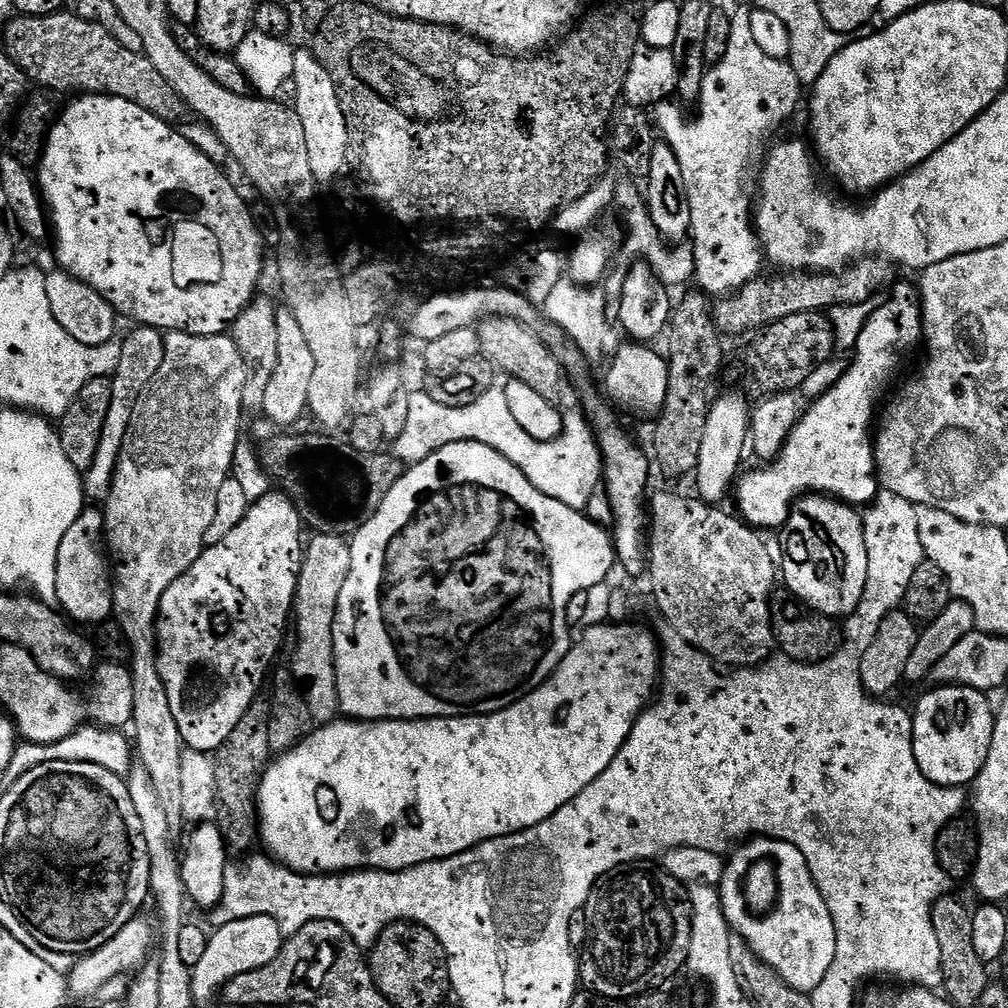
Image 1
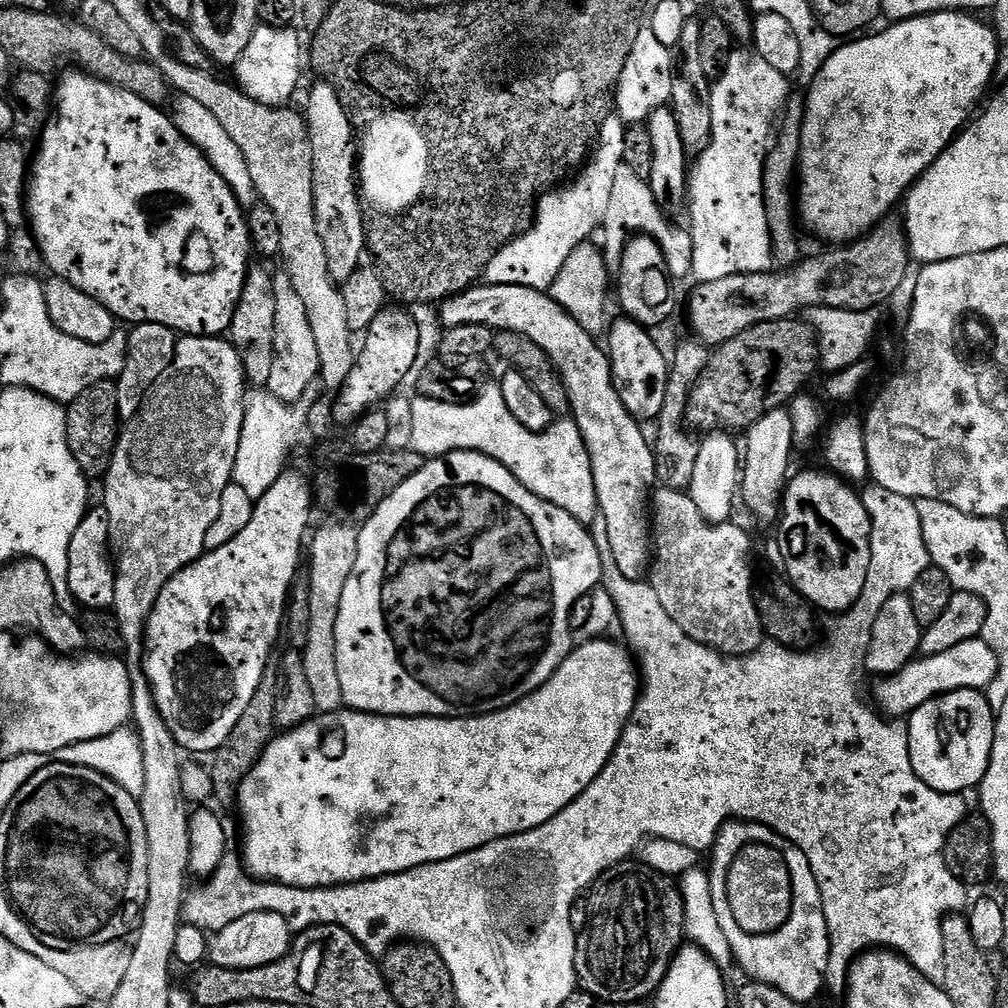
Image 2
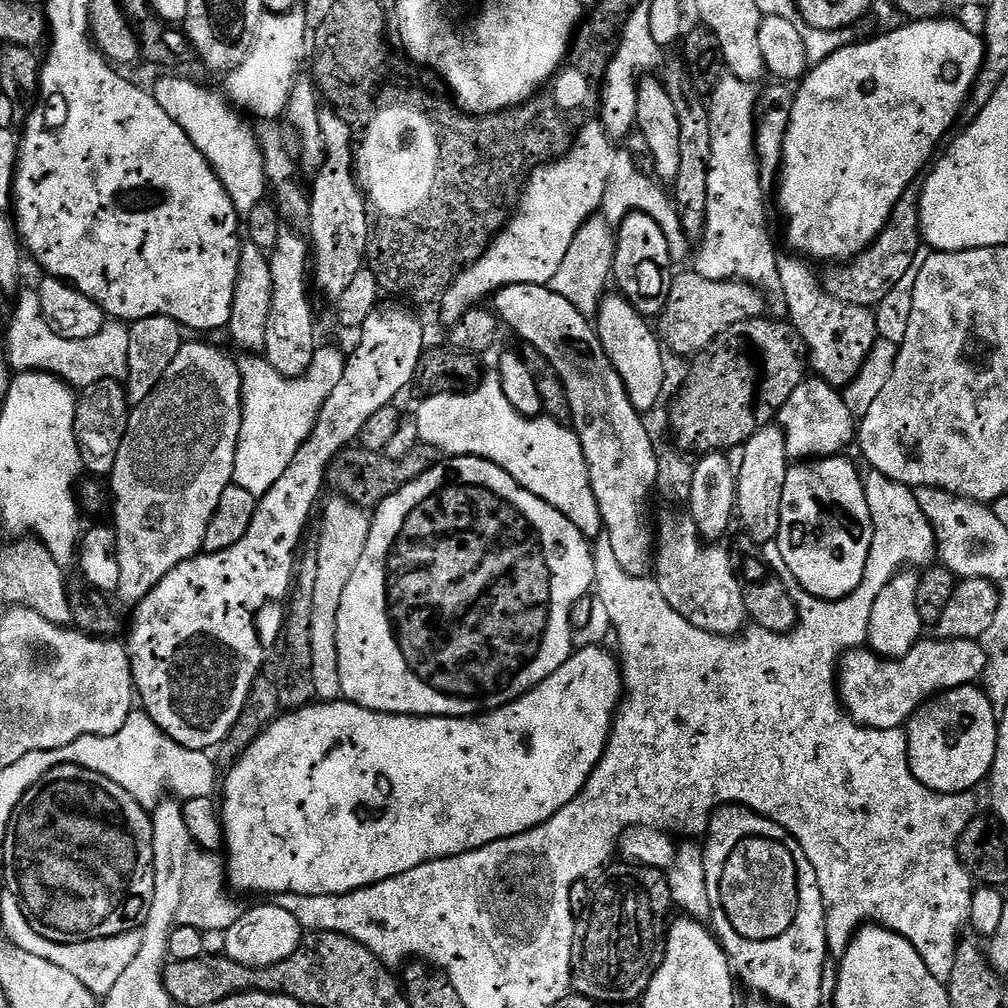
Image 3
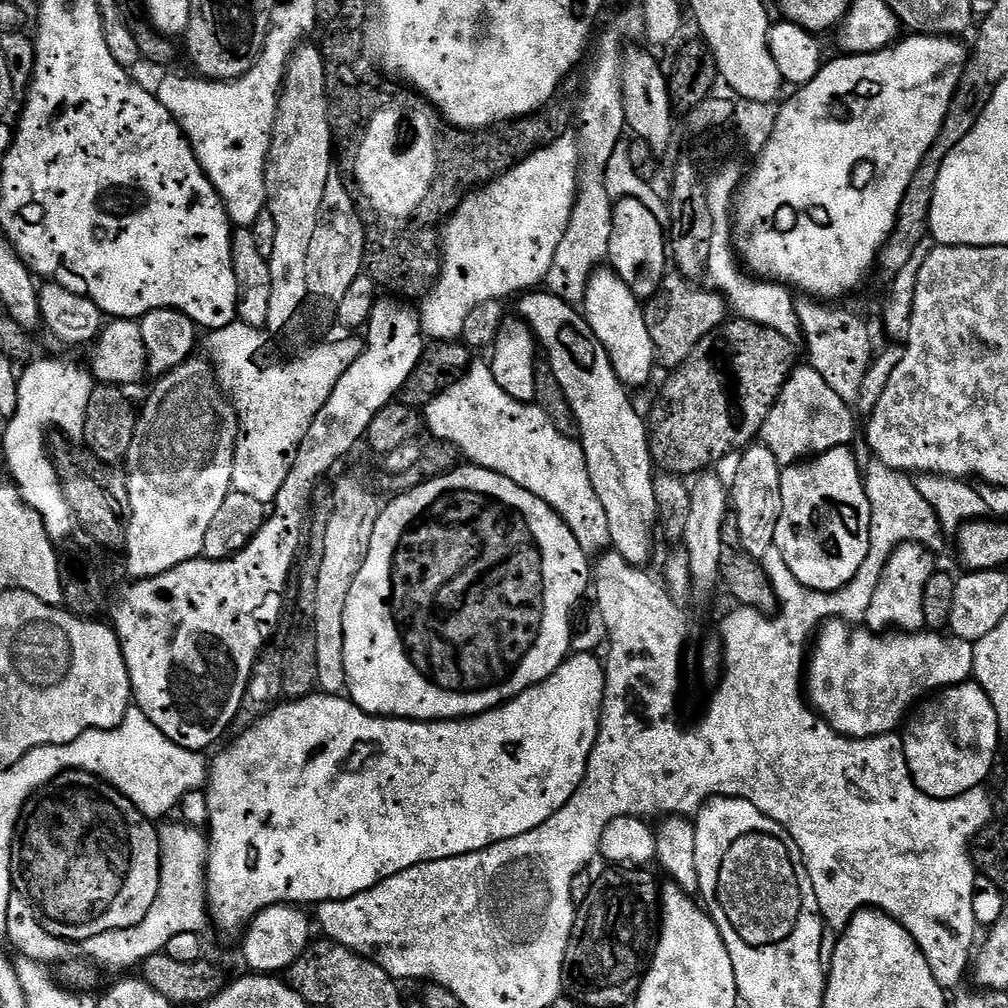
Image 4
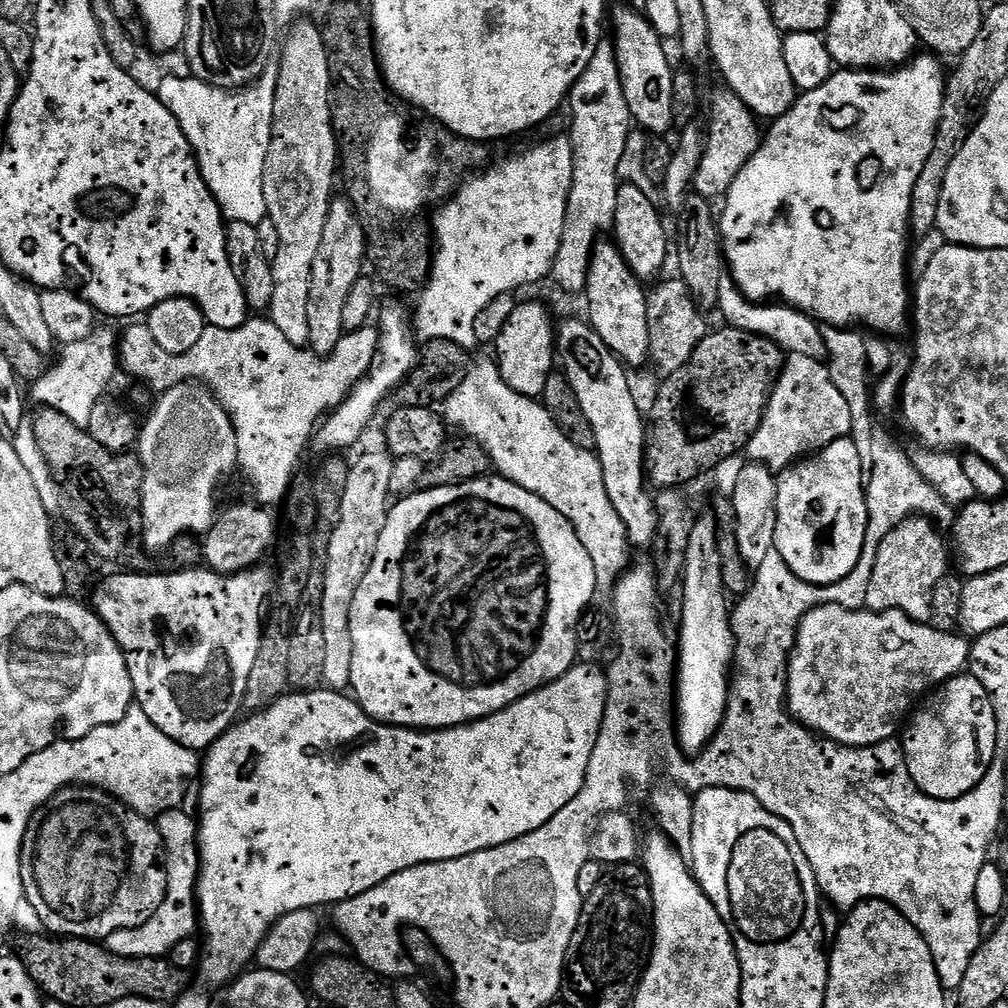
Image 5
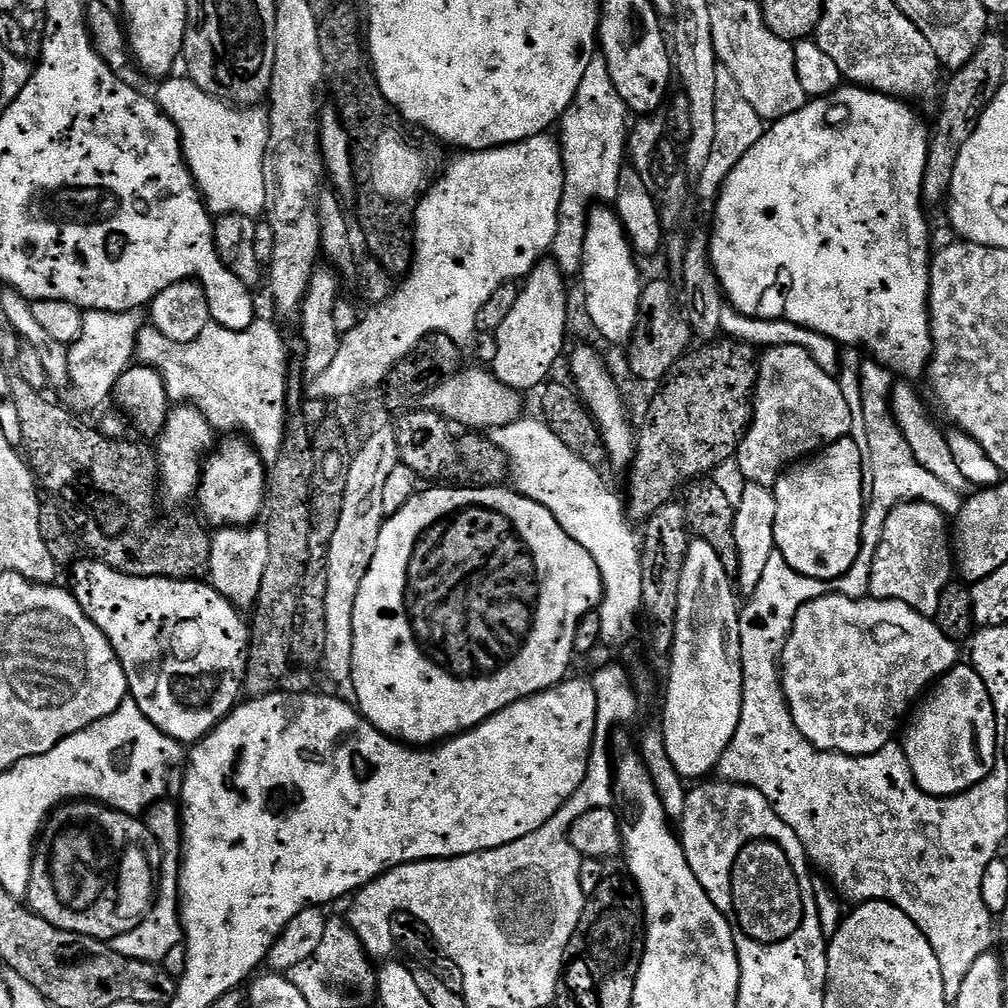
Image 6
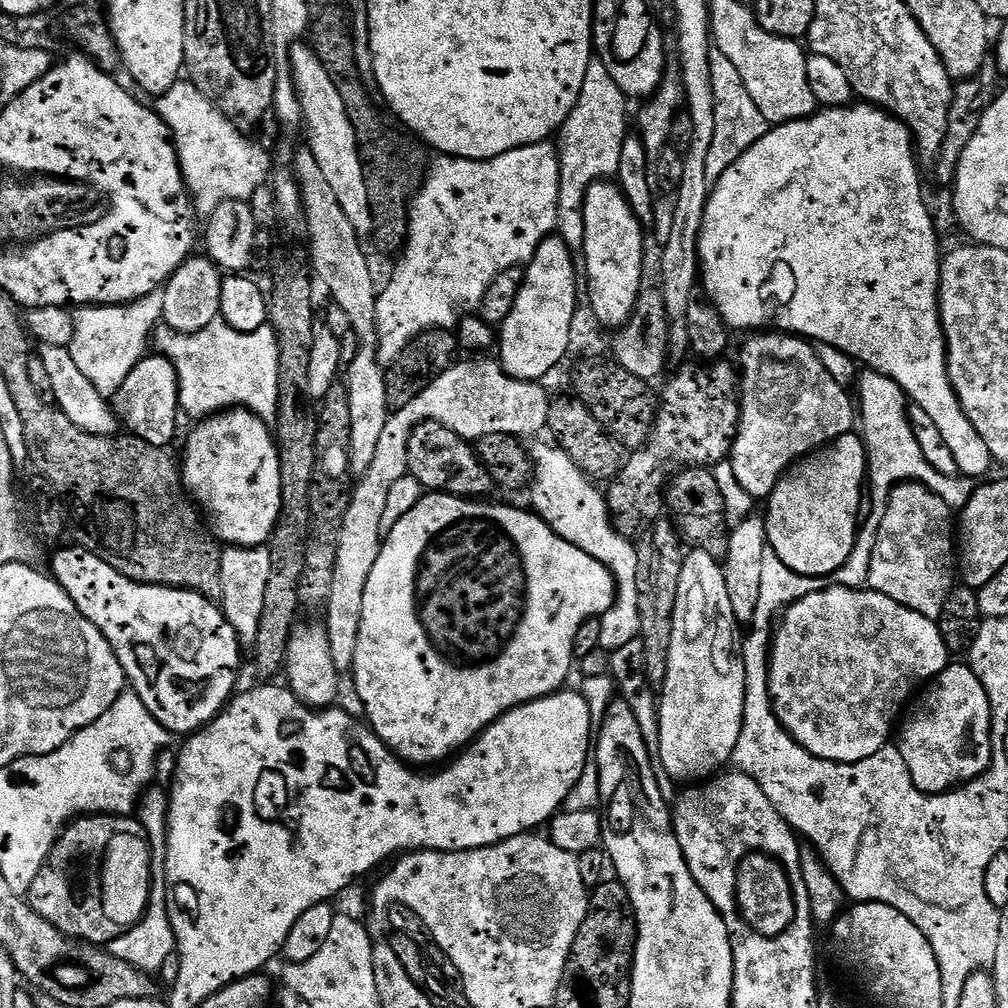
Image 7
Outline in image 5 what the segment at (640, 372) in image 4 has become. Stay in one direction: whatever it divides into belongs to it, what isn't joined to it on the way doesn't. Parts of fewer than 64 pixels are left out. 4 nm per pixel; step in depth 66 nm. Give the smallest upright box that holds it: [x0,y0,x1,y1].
[587,243,648,369]

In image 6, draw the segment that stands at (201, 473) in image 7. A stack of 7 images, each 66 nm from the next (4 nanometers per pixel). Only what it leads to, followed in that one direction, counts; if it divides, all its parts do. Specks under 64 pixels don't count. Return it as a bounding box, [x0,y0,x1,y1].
[198,434,270,530]

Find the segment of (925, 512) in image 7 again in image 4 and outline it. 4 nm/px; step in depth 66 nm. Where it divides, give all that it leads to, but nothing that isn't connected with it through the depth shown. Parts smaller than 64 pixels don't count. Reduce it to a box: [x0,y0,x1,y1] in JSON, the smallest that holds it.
[866,544,938,634]

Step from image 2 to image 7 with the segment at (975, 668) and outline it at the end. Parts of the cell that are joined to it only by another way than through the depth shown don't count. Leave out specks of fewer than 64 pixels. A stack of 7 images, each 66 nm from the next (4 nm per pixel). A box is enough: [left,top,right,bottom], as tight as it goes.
[768,586,950,764]

